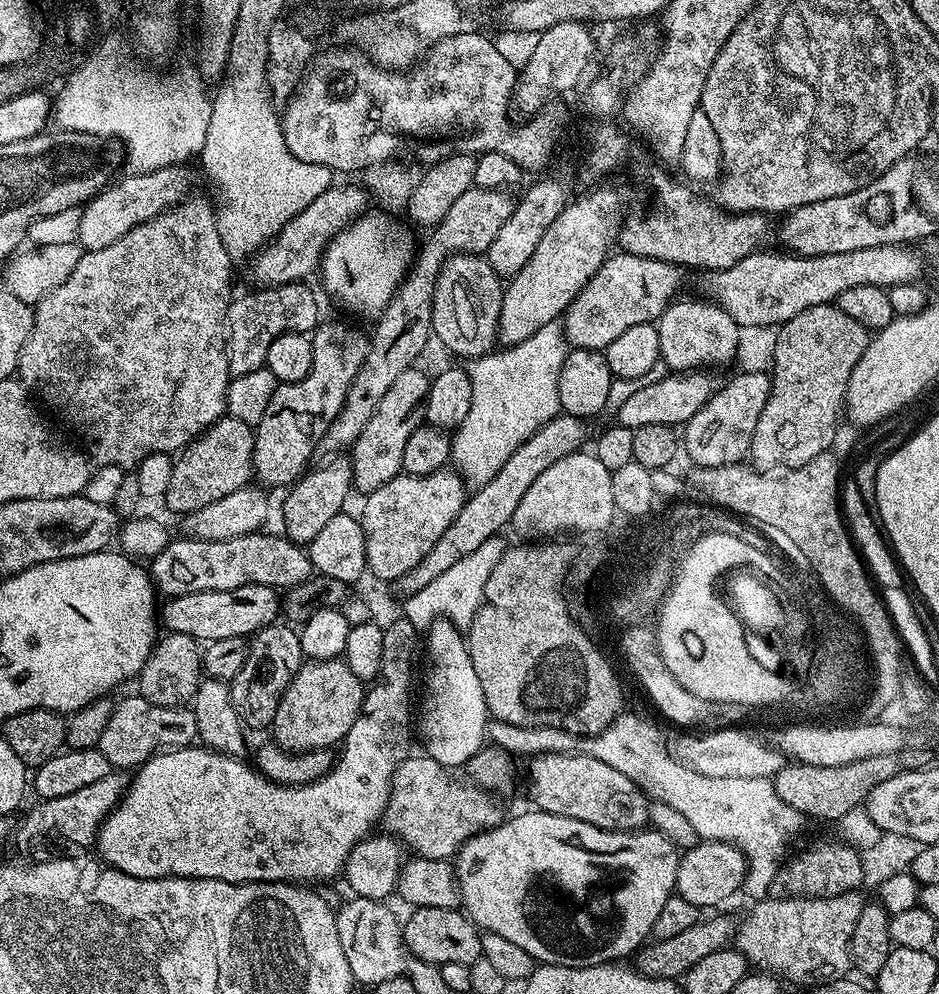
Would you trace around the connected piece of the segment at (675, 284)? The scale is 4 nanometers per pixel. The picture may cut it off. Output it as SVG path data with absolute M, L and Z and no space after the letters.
M620 250L609 255L604 265L574 298L562 317L565 341L572 348L603 350L630 326L642 326L659 321L669 304L677 299L681 269L654 258L635 256Z

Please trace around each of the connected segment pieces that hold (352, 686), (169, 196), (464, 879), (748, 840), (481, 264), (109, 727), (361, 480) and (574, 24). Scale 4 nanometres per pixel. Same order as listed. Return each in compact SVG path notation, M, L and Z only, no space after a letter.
M342 658L301 663L290 686L278 702L278 710L270 725L271 739L289 752L309 752L315 748L331 749L343 741L344 735L360 716L366 695L365 681L350 670Z
M177 166L154 170L153 173L141 176L124 174L115 182L109 183L108 187L100 189L100 193L84 204L80 212L76 240L81 249L84 252L102 250L118 242L122 234L130 234L134 226L142 226L142 222L162 214L167 208L175 208L190 192L188 176L184 170Z
M539 810L531 811L524 812L521 816L512 816L509 820L507 817L498 827L471 836L460 847L454 860L454 867L460 886L460 902L468 919L484 932L499 934L500 937L515 942L517 946L522 946L522 950L526 950L526 954L530 954L532 959L540 964L585 968L620 962L625 959L623 956L631 957L652 936L654 921L658 919L658 913L662 910L666 898L674 895L681 849L676 848L674 842L670 842L670 838L658 834L655 830L611 832L605 828L590 826L590 822L578 822L578 818L566 818Z
M629 710L621 711L620 715L613 720L610 726L606 726L606 730L602 730L597 736L571 736L569 732L563 732L557 728L527 728L526 726L510 726L501 720L489 719L488 730L486 733L487 739L491 741L497 748L502 748L507 752L512 753L513 757L531 758L534 756L544 756L548 752L577 752L583 756L590 758L598 758L598 762L606 762L606 766L614 766L614 770L619 770L621 774L626 774L626 778L630 778L630 782L634 782L639 788L642 789L645 796L658 802L666 802L666 806L670 806L673 810L678 810L689 820L697 834L700 835L701 840L717 840L718 842L726 842L727 844L734 844L744 854L744 859L748 862L748 873L744 876L744 887L742 889L743 895L752 896L751 898L764 898L769 895L768 887L771 889L776 882L776 876L779 874L782 865L785 863L786 857L789 855L788 843L795 838L800 832L800 823L802 817L798 810L794 810L794 806L788 806L782 798L778 798L778 790L775 783L769 778L706 778L706 774L698 774L693 768L689 768L687 764L677 760L675 755L664 745L664 736L651 724L648 720L643 720L640 716L635 716L634 713L628 712Z
M475 253L450 257L435 282L431 308L433 337L464 360L488 355L499 337L503 297L503 281L485 257Z
M132 694L113 707L98 747L102 754L106 754L113 769L135 770L159 751L191 745L197 737L196 732L197 720L189 707L154 706L146 698Z
M420 366L402 370L398 378L386 390L382 402L378 402L378 410L370 414L370 422L362 426L362 434L358 434L355 444L350 449L352 461L352 483L355 491L367 494L386 486L394 477L401 475L404 463L402 454L406 454L406 438L414 434L414 430L425 423L424 407L428 397L429 373L424 373Z
M579 20L558 22L558 26L550 26L550 30L535 37L536 45L524 64L524 73L519 73L514 84L514 108L516 106L518 111L525 112L525 117L535 116L549 103L548 96L570 91L583 78L584 71L596 52L596 44L592 41L588 28L587 23Z

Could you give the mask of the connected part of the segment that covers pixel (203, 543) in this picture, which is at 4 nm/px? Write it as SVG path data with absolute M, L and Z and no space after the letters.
M268 530L242 534L238 538L225 540L193 540L191 538L169 539L166 550L151 557L150 575L152 583L159 595L164 598L181 596L182 594L198 594L214 590L234 590L238 586L257 584L270 586L277 590L287 590L306 582L314 574L314 569L307 551L301 545L288 539L283 534L271 536Z

